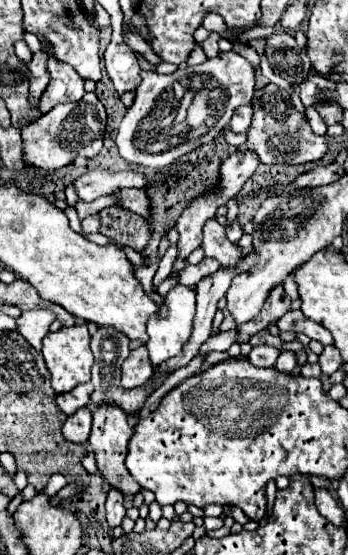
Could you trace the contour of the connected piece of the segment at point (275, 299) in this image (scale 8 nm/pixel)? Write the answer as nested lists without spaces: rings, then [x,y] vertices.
[[[282,284],[274,286],[270,290],[270,294],[268,294],[268,298],[266,298],[260,314],[256,318],[252,318],[248,324],[238,326],[238,332],[240,332],[238,342],[246,342],[250,334],[256,334],[256,332],[264,330],[268,324],[272,324],[274,320],[278,320],[282,314],[288,312],[290,304],[292,304],[292,298],[284,292],[284,286]]]

